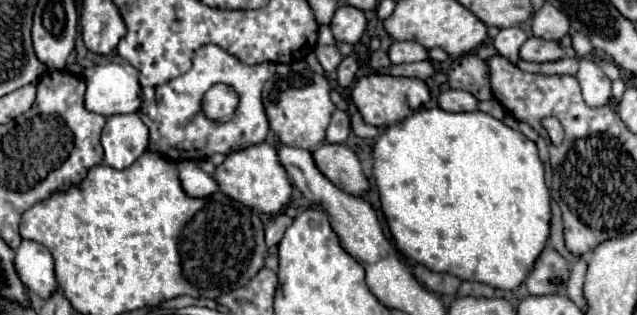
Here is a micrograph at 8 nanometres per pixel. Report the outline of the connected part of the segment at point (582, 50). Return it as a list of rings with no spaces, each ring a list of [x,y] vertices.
[[[573,33],[573,49],[579,57],[589,57],[593,53],[593,45],[583,33]]]

